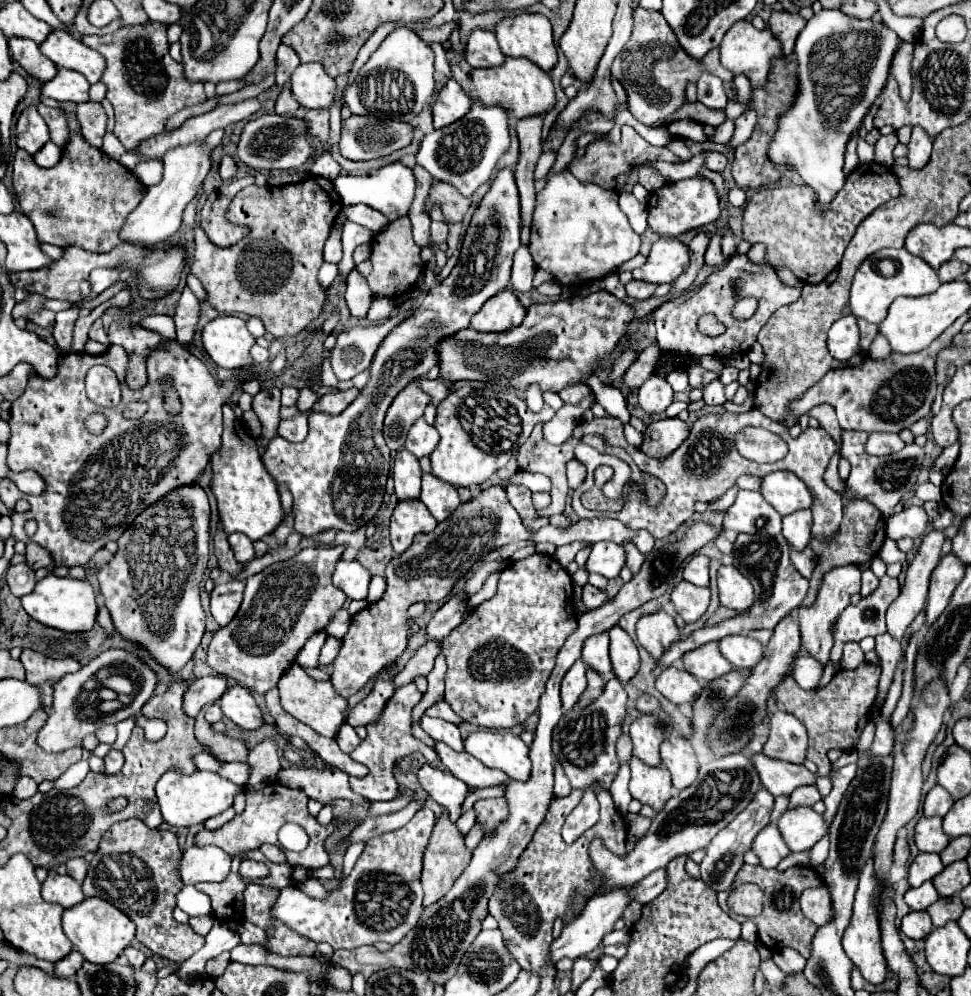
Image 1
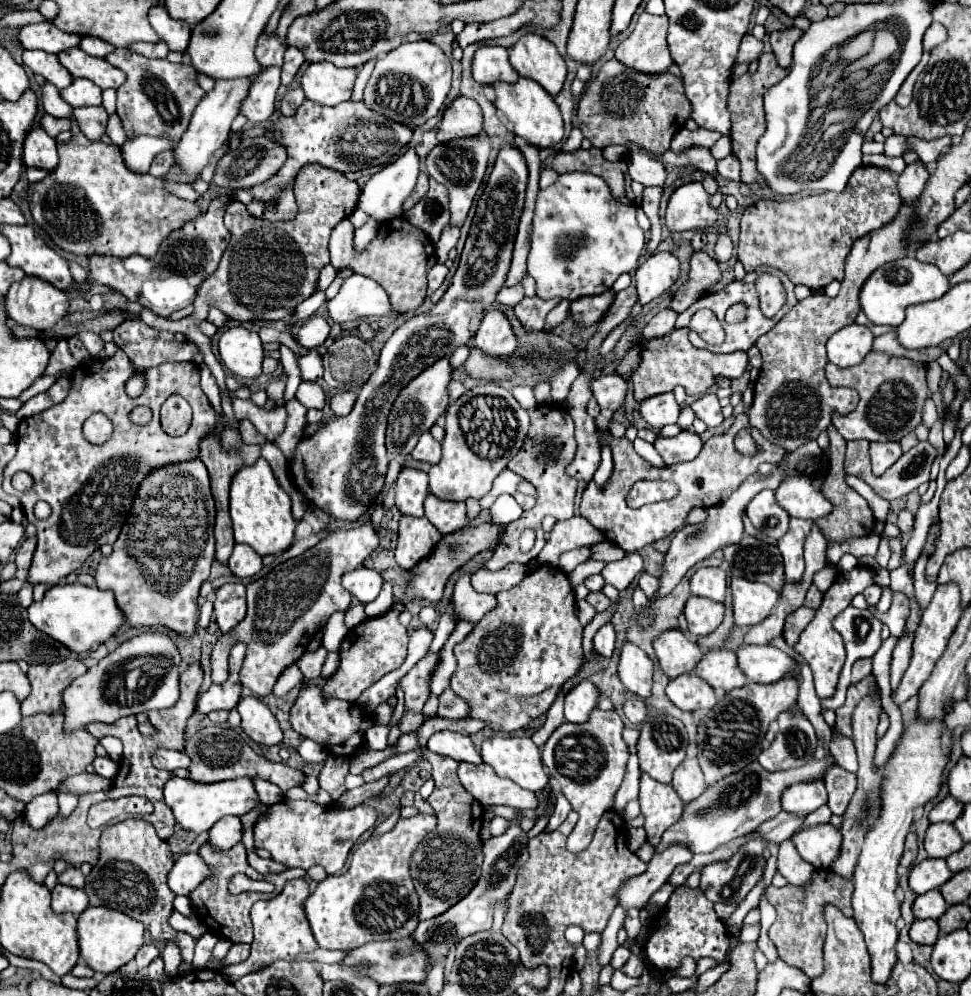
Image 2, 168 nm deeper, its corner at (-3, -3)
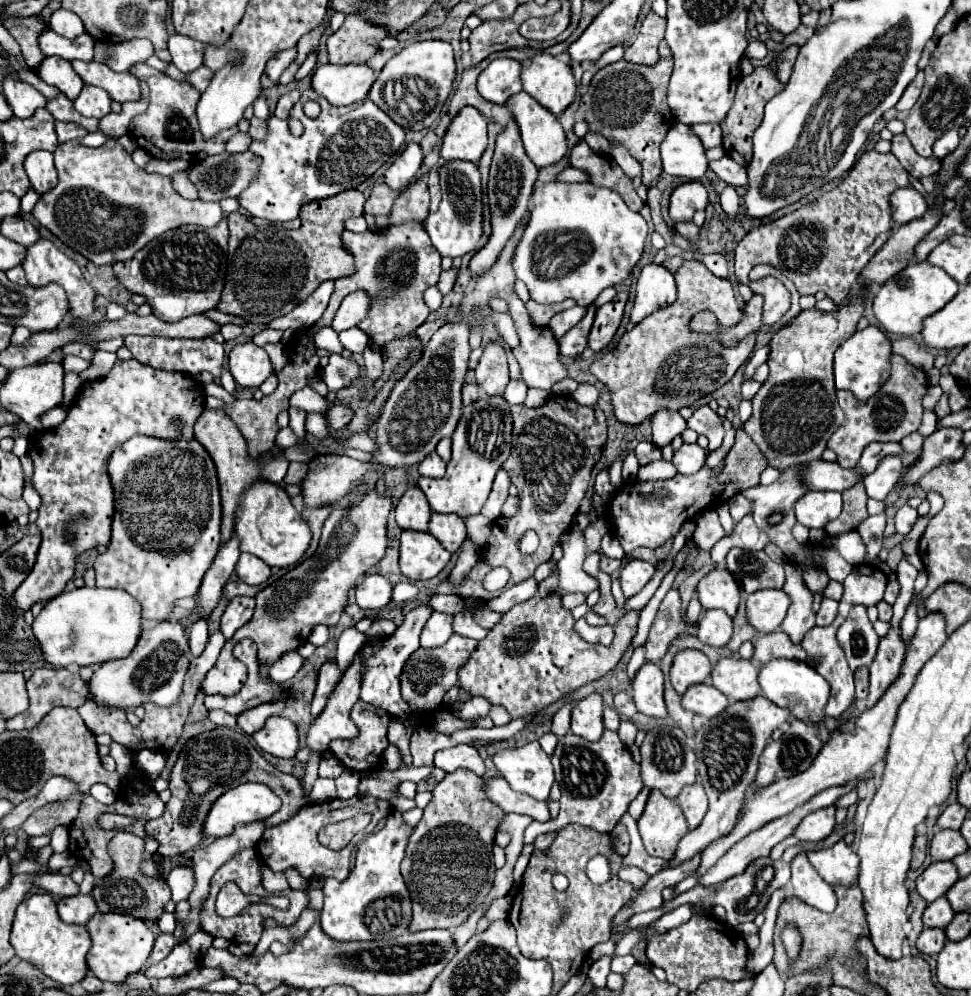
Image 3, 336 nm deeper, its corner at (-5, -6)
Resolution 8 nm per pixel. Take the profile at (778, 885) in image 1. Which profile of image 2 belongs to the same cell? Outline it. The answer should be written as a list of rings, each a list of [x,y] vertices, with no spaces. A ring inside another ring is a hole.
[[[820,869],[814,873],[814,881],[808,887],[774,887],[770,885],[766,889],[768,901],[776,909],[776,921],[770,927],[770,939],[778,949],[778,955],[784,963],[798,967],[802,973],[808,975],[808,979],[814,979],[822,975],[824,971],[824,937],[826,937],[826,921],[824,921],[824,907],[834,905],[844,915],[852,917],[852,881],[840,877],[832,869]]]

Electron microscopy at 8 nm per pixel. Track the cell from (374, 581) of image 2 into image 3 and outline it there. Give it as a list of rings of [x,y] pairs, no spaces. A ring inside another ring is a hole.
[[[368,574],[356,584],[356,602],[364,610],[378,610],[390,602],[392,584],[382,574]]]

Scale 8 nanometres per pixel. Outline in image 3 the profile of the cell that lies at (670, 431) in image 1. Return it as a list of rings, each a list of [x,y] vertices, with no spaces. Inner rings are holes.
[[[682,444],[674,456],[672,464],[680,474],[696,474],[706,462],[706,452],[698,444]]]

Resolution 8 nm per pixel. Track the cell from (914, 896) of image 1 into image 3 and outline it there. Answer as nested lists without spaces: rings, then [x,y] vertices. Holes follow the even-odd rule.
[[[944,896],[928,904],[922,914],[922,922],[926,928],[946,928],[952,918],[954,918],[954,910]]]

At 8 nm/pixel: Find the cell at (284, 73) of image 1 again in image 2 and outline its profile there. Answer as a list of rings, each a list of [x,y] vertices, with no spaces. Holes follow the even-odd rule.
[[[288,47],[284,53],[284,65],[282,65],[282,85],[284,87],[288,87],[292,83],[292,79],[296,77],[302,63],[304,63],[302,51],[296,47]]]

